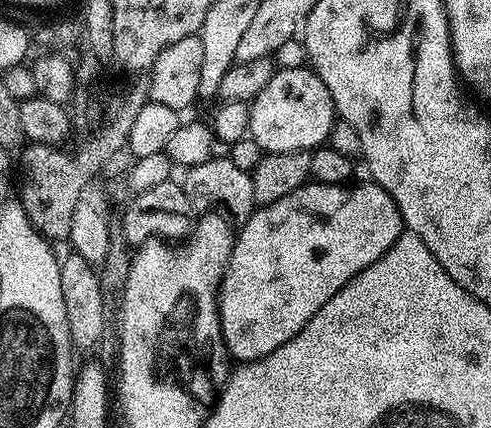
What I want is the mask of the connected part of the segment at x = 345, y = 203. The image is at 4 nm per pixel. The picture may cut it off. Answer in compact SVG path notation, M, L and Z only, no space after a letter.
M300 185L270 205L254 208L253 214L236 230L229 266L221 280L219 308L221 330L234 362L258 361L283 347L306 325L331 297L359 271L379 259L403 231L397 204L381 185Z

